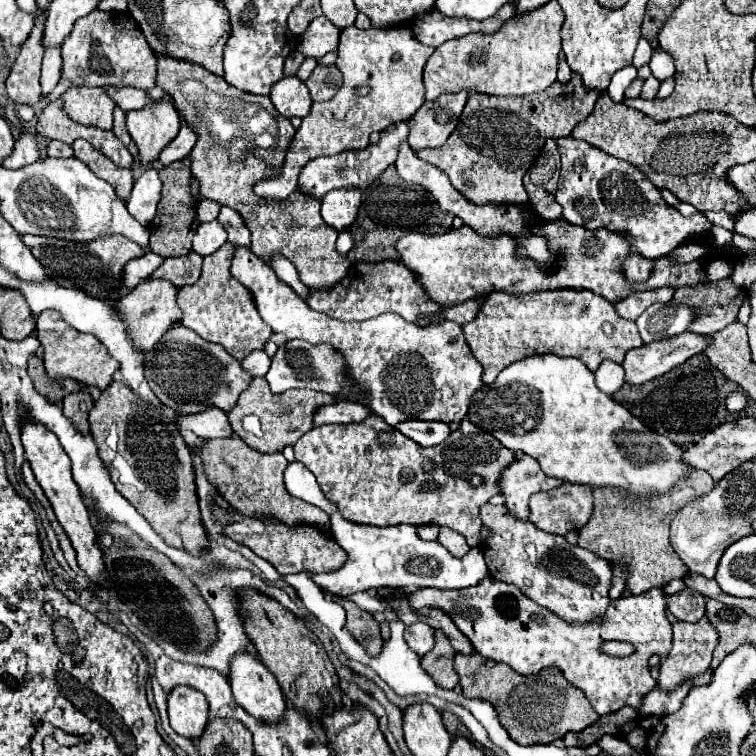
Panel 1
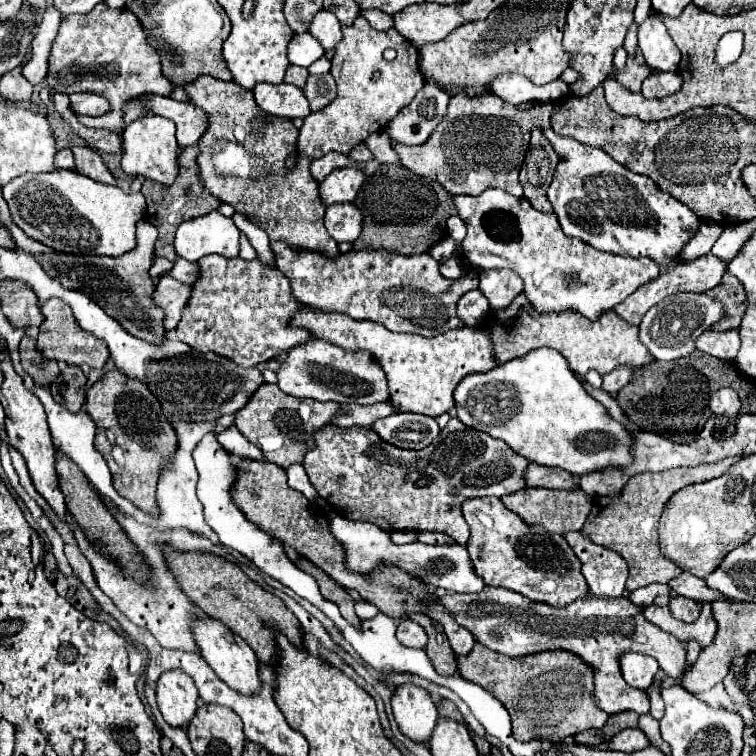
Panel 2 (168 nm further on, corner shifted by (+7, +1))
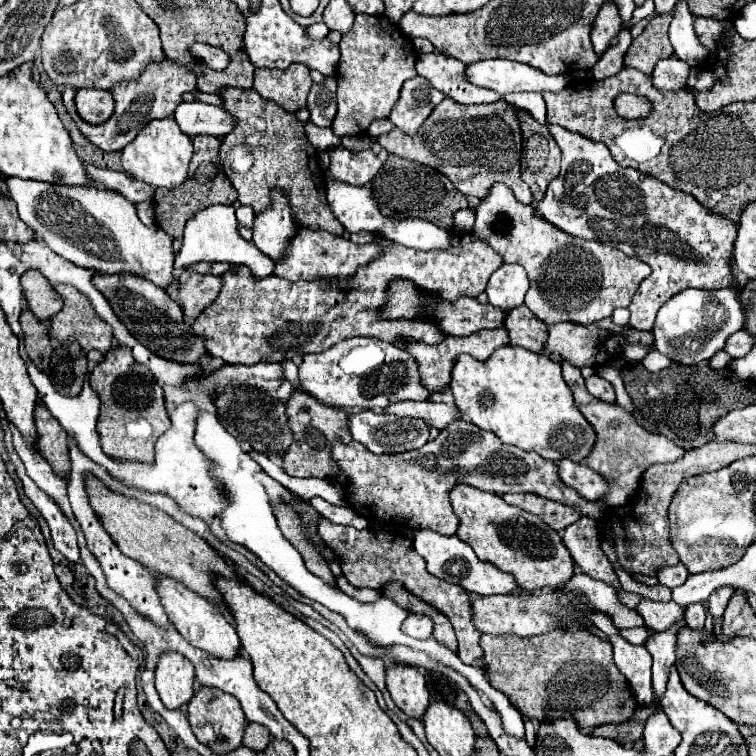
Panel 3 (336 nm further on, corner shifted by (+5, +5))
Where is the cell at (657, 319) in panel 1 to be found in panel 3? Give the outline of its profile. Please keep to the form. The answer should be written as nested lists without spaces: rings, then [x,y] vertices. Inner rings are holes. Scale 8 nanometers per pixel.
[[[687,288],[687,292],[679,292],[673,296],[657,314],[653,336],[655,350],[675,358],[679,364],[699,364],[715,356],[723,350],[727,338],[743,328],[745,316],[743,308],[735,296],[733,288],[703,292],[695,288]]]

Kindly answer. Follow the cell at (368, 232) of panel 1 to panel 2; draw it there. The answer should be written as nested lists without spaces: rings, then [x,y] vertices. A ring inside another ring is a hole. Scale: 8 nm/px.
[[[381,164],[363,182],[363,186],[355,198],[355,206],[363,212],[363,230],[361,230],[361,236],[353,242],[353,248],[355,250],[389,250],[389,252],[397,252],[401,256],[427,252],[433,244],[445,240],[447,238],[445,222],[449,216],[453,216],[457,212],[453,208],[451,194],[441,184],[437,184],[435,180],[417,176],[407,168],[399,168],[399,166],[391,166],[391,164]]]

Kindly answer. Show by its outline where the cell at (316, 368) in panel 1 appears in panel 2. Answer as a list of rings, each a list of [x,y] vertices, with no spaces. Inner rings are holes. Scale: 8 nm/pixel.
[[[317,338],[291,348],[285,358],[279,358],[277,386],[295,398],[313,398],[319,402],[375,404],[387,402],[389,398],[385,372],[373,364],[369,352],[345,352],[343,348]]]

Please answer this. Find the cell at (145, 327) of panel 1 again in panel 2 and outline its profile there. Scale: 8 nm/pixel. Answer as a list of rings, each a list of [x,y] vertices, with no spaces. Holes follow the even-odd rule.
[[[171,276],[159,278],[153,292],[153,302],[157,308],[165,312],[165,318],[163,318],[165,330],[173,330],[181,320],[181,310],[185,306],[185,300],[189,300],[189,292],[191,292],[189,284],[181,284]]]

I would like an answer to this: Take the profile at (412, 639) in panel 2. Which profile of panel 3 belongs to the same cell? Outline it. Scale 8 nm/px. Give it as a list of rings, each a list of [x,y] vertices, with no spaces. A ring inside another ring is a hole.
[[[411,614],[403,622],[403,632],[411,638],[429,638],[433,632],[433,620],[423,614]]]

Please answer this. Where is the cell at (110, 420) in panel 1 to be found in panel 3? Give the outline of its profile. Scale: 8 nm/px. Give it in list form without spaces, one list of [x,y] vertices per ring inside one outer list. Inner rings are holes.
[[[127,346],[111,348],[103,362],[97,364],[91,372],[91,386],[101,398],[101,414],[97,420],[97,432],[101,436],[101,448],[113,458],[135,458],[149,462],[153,460],[153,444],[155,440],[171,426],[169,414],[165,410],[165,398],[161,386],[155,382],[151,370],[131,356]],[[135,418],[145,418],[153,426],[153,434],[149,440],[137,438],[131,440],[127,434],[127,422]]]

